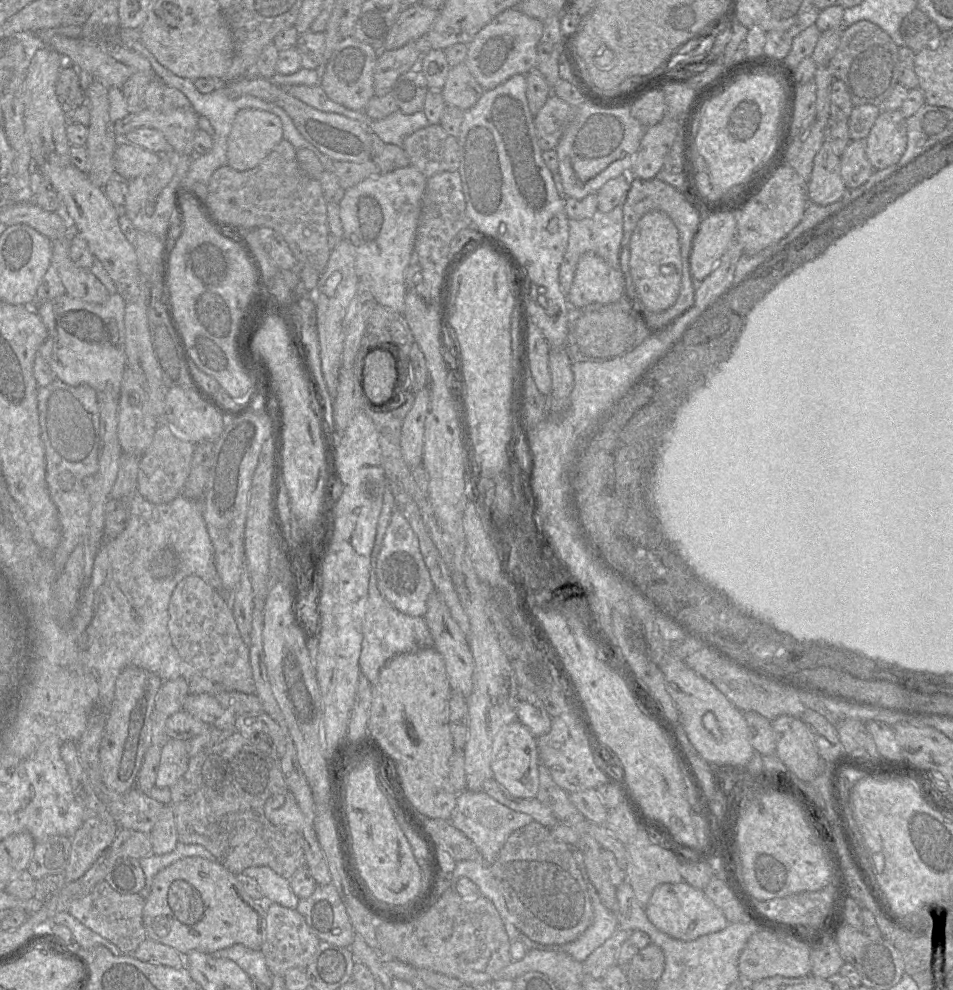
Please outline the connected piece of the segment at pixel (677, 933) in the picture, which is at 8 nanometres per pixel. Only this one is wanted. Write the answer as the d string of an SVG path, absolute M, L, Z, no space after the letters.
M685 882L658 885L644 907L648 920L662 933L682 941L725 929L730 924L724 914L704 894Z

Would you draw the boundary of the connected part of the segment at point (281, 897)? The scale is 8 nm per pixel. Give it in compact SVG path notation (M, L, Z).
M266 866L249 867L241 874L256 880L265 903L277 903L283 907L296 909L298 898L290 887L290 881Z

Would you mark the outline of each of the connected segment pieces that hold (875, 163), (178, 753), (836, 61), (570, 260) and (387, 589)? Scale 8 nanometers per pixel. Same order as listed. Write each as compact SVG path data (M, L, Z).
M900 110L881 111L864 139L865 153L874 170L896 163L906 144L906 119Z
M167 740L162 746L155 787L171 788L186 772L189 759L187 741Z
M860 20L841 28L840 43L828 63L828 69L833 79L843 81L853 106L879 106L898 84L898 49L879 26L868 20Z
M622 204L612 211L603 213L599 210L590 218L581 220L569 220L569 238L563 260L560 264L561 290L567 295L571 288L575 270L580 257L585 253L595 253L609 264L617 267L617 256L621 249L623 235L623 207Z
M398 508L392 513L377 560L377 582L383 597L397 610L410 616L424 617L427 601L434 586L418 538L409 521Z

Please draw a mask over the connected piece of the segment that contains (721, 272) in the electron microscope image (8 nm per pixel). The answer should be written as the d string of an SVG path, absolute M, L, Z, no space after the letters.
M735 239L731 242L713 271L699 281L694 299L694 307L682 317L670 333L677 333L677 340L691 321L712 301L726 292L733 284L733 277L737 262L743 254L741 244Z

